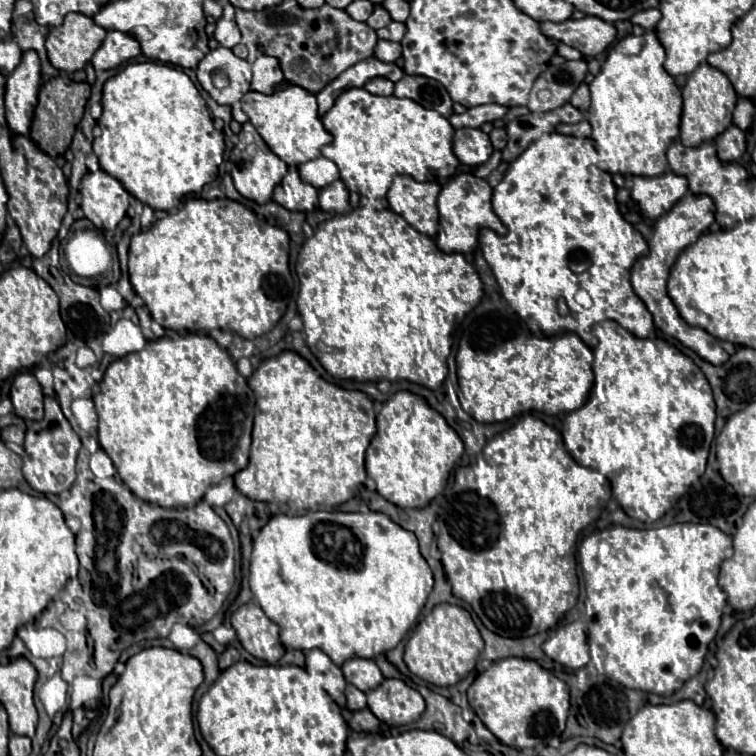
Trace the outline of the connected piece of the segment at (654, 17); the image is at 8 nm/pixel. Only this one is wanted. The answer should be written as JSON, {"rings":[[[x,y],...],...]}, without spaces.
{"rings":[[[653,7],[653,9],[645,9],[645,11],[639,11],[639,13],[635,13],[635,15],[631,17],[631,23],[641,25],[641,27],[647,29],[647,31],[651,31],[659,21],[661,21],[661,11],[659,11],[657,7]]]}

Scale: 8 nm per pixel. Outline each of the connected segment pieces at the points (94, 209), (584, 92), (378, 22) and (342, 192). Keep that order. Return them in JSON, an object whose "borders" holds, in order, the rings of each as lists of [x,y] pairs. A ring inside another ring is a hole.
{"borders":[[[[103,169],[87,173],[81,179],[81,195],[81,209],[97,229],[115,229],[127,215],[131,199],[129,191],[119,179],[111,177]]],[[[587,83],[579,85],[579,89],[575,89],[575,93],[571,97],[571,105],[581,109],[583,113],[589,109],[589,85]]],[[[375,5],[371,17],[367,19],[367,25],[373,29],[381,29],[381,27],[387,27],[389,23],[391,23],[391,15],[387,13],[387,9],[383,9],[383,5]]],[[[333,181],[327,189],[319,189],[319,205],[329,213],[347,213],[349,211],[349,191],[343,181]]]]}

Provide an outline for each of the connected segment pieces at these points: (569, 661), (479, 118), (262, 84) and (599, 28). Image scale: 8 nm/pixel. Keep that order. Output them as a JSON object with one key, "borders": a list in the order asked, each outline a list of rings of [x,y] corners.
{"borders":[[[[576,620],[573,623],[561,625],[543,643],[543,651],[549,659],[569,669],[585,667],[589,663],[589,653],[591,661],[591,649],[589,649],[589,643],[587,645],[587,623],[583,620]]],[[[479,105],[479,107],[471,107],[461,115],[451,115],[449,121],[455,129],[463,129],[463,127],[481,127],[487,121],[495,121],[501,119],[505,113],[509,111],[509,107],[505,105]]],[[[261,53],[259,59],[255,59],[253,63],[251,89],[261,93],[273,93],[281,81],[283,81],[283,71],[281,71],[279,59]]],[[[587,15],[583,19],[567,19],[561,23],[545,21],[541,23],[541,29],[547,37],[575,47],[585,57],[597,57],[599,53],[603,53],[617,35],[613,23],[607,23],[593,15]]]]}

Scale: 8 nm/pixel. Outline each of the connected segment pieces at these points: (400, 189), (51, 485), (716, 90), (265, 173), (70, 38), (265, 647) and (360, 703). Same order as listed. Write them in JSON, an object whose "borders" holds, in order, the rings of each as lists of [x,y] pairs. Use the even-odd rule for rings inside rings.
{"borders":[[[[397,175],[387,193],[389,207],[399,213],[413,229],[429,237],[437,235],[439,183],[419,183],[409,175]]],[[[53,395],[45,397],[45,417],[33,421],[25,433],[25,453],[23,453],[23,475],[29,485],[41,493],[61,493],[69,489],[75,481],[75,461],[81,449],[81,439],[63,415],[59,401]]],[[[701,63],[689,77],[683,87],[683,117],[681,117],[681,143],[695,147],[703,141],[713,141],[719,133],[733,125],[733,109],[737,103],[737,93],[725,73]]],[[[245,123],[237,137],[239,137],[239,143],[231,151],[231,163],[233,163],[231,177],[233,177],[233,183],[235,183],[237,191],[243,197],[253,199],[257,203],[267,203],[271,199],[271,195],[273,195],[275,185],[279,185],[283,175],[287,173],[287,163],[281,161],[271,149],[267,149],[263,145],[263,141],[259,139],[259,135],[257,135],[253,125]]],[[[69,13],[59,27],[49,29],[45,49],[49,63],[65,73],[75,73],[91,61],[105,39],[105,29],[83,13]]],[[[241,605],[231,615],[231,625],[237,631],[241,645],[253,657],[267,663],[277,663],[285,655],[285,647],[279,641],[279,627],[263,613],[259,605]]],[[[347,685],[347,709],[349,711],[359,711],[359,709],[365,709],[367,707],[367,701],[365,701],[365,693],[355,689],[355,685]]]]}

